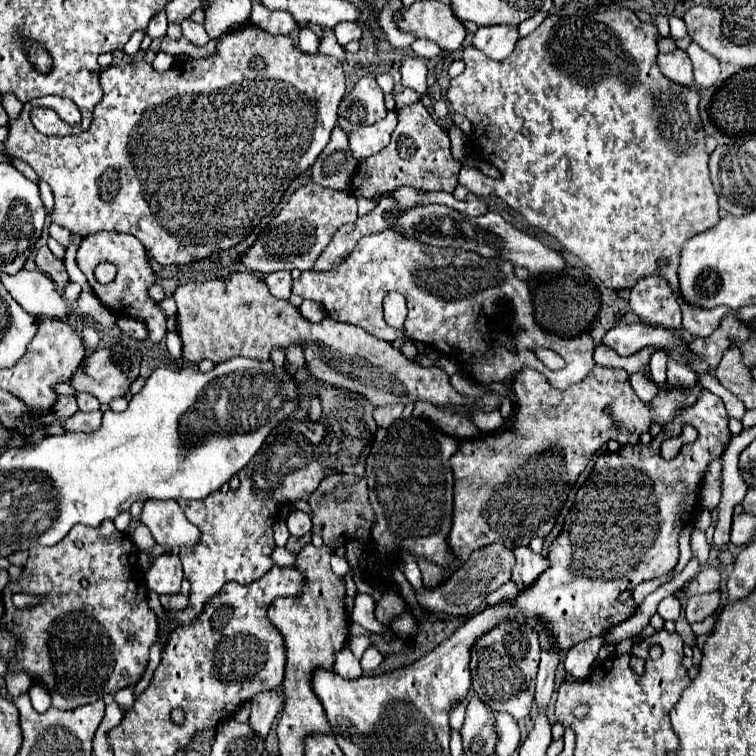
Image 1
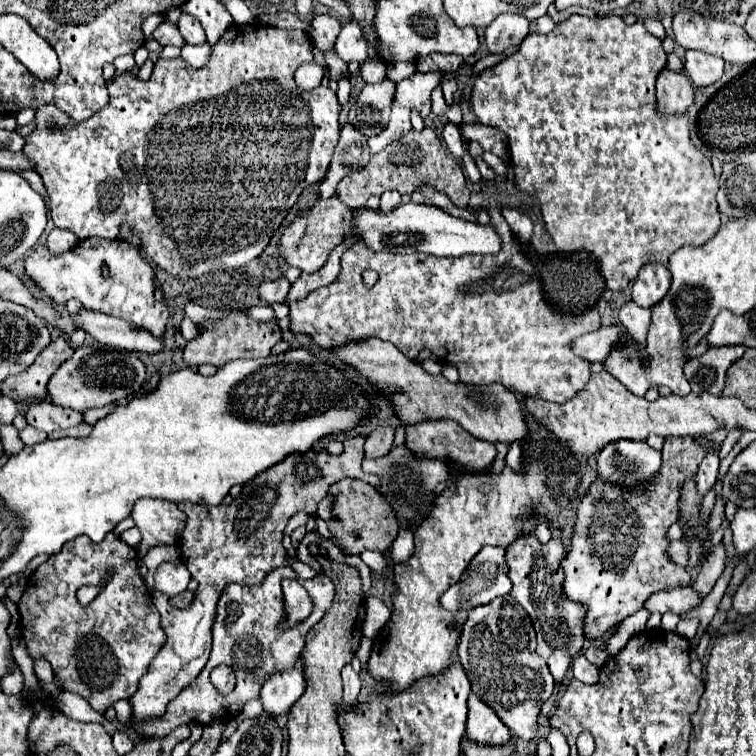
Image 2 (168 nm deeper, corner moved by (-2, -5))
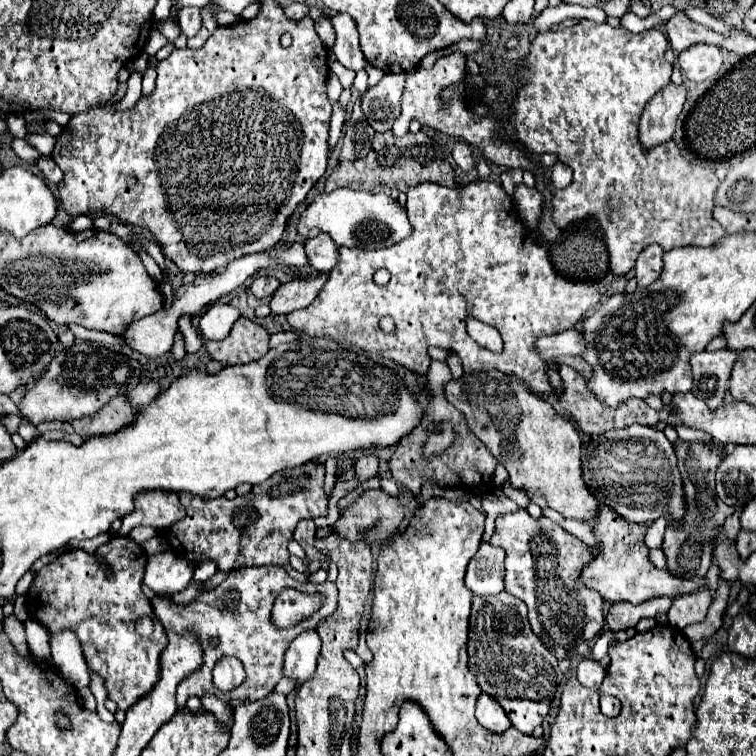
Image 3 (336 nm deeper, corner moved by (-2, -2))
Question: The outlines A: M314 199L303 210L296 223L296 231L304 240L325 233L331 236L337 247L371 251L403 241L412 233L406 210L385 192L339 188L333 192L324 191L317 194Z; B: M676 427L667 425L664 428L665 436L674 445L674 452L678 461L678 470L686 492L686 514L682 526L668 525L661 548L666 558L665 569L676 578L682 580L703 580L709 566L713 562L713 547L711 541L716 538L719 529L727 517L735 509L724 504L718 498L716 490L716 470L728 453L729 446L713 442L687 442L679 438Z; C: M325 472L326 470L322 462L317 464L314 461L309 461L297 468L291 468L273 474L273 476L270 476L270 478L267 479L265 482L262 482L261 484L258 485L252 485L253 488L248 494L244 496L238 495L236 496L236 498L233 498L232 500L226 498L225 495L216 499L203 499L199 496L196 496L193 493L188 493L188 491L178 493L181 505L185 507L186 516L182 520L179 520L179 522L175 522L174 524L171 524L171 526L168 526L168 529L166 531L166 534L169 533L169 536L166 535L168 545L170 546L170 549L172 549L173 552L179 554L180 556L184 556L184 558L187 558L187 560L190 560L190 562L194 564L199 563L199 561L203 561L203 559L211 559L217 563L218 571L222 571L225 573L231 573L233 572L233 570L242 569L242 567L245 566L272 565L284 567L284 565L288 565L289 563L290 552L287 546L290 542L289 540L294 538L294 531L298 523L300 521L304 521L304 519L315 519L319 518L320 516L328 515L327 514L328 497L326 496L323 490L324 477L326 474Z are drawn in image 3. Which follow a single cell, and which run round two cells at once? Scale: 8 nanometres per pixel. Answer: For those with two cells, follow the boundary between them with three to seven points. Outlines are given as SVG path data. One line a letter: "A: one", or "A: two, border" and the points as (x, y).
A: one
B: one
C: one

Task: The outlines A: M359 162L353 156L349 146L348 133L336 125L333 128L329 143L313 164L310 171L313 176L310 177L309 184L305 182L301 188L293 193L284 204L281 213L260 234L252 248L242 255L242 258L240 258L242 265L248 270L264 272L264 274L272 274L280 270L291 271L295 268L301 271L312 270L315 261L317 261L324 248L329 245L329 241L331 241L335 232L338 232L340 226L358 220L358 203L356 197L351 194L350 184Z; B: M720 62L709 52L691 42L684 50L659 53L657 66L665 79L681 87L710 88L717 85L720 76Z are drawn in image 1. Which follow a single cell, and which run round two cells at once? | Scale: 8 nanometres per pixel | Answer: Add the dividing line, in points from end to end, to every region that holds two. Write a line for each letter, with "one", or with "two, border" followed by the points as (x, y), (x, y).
A: two, border (310, 180), (333, 189), (349, 191)
B: two, border (686, 51), (685, 54), (692, 67), (693, 83), (695, 85)

